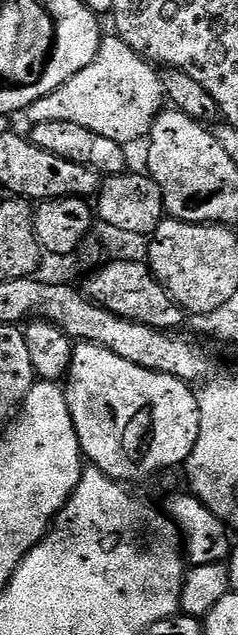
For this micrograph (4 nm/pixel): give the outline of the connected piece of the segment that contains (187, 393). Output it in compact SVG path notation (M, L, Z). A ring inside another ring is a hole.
M77 343L64 389L82 456L116 483L145 483L156 471L180 468L199 440L198 392L181 379L123 361L111 349Z

